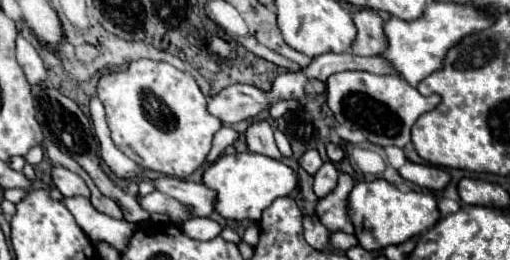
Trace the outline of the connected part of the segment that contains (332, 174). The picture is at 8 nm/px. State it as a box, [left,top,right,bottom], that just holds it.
[313,161,339,197]

